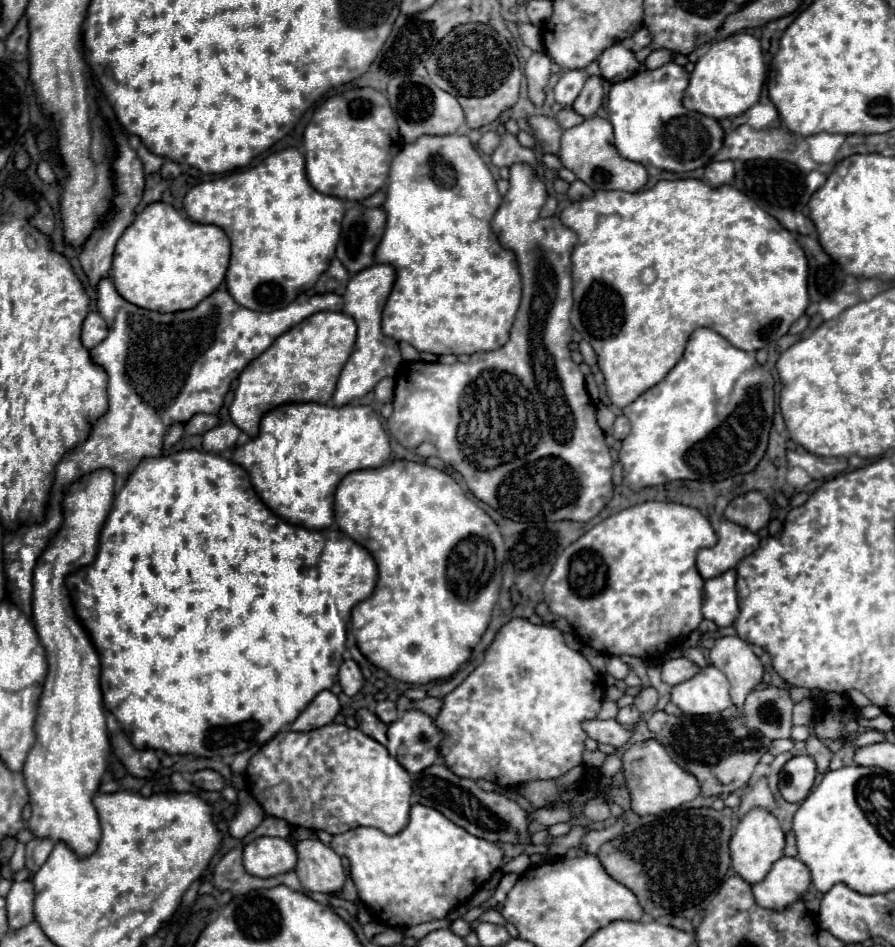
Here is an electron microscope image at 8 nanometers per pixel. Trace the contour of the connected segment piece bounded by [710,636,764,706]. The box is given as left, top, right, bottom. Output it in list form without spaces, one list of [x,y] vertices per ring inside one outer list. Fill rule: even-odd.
[[[722,636],[710,650],[712,666],[720,668],[730,680],[730,696],[736,706],[742,706],[748,692],[762,682],[762,662],[752,648],[738,636]]]

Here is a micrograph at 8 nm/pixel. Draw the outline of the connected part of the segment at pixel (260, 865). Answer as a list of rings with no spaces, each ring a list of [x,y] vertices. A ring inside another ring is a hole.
[[[260,836],[244,846],[242,852],[244,868],[252,876],[270,878],[294,870],[296,866],[296,850],[284,838]]]

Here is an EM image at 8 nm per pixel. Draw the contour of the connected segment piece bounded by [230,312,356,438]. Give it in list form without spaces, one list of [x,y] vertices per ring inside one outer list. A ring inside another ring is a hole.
[[[318,312],[300,324],[296,324],[292,330],[282,334],[272,342],[272,346],[262,352],[256,360],[252,360],[244,372],[238,378],[238,386],[234,390],[234,398],[230,404],[230,418],[232,422],[244,430],[250,438],[256,438],[260,434],[260,418],[270,412],[272,408],[278,408],[280,404],[292,404],[292,402],[318,402],[326,404],[336,388],[340,370],[344,368],[352,348],[356,342],[356,322],[344,314],[344,312]]]

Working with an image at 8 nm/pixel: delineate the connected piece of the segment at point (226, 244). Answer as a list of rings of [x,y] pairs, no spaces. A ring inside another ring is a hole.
[[[166,202],[148,204],[116,244],[110,276],[128,302],[156,312],[194,308],[224,280],[230,262],[230,240],[214,224],[196,224]]]

